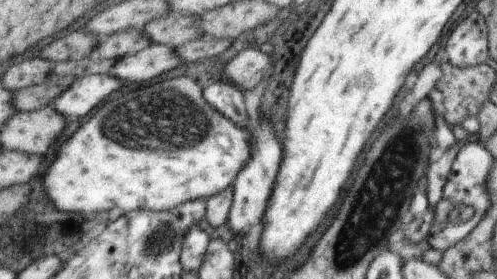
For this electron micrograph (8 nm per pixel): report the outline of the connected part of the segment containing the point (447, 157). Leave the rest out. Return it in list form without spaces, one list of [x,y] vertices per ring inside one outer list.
[[[477,132],[468,134],[467,138],[463,141],[455,142],[453,148],[445,150],[443,153],[439,153],[437,157],[431,160],[428,166],[427,172],[427,186],[425,187],[428,204],[431,206],[431,210],[436,210],[437,204],[441,201],[443,195],[443,188],[449,172],[451,172],[451,166],[455,162],[455,156],[459,154],[459,150],[466,144],[480,142],[479,134]]]

